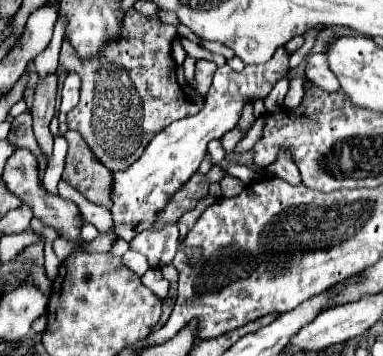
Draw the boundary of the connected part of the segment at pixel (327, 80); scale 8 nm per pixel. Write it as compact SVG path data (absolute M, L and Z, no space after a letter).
M315 53L309 57L305 75L309 81L313 81L317 87L321 87L327 93L335 93L339 89L339 81L337 81L335 73L329 69L325 53Z

